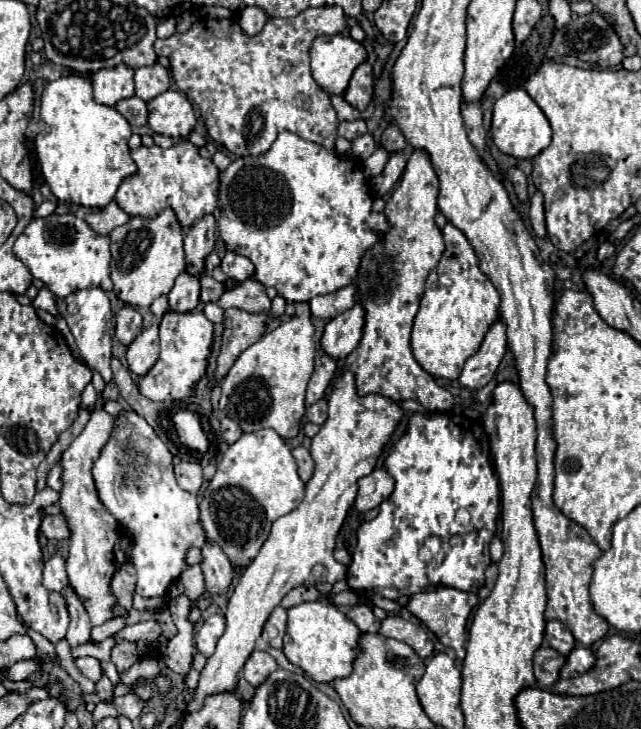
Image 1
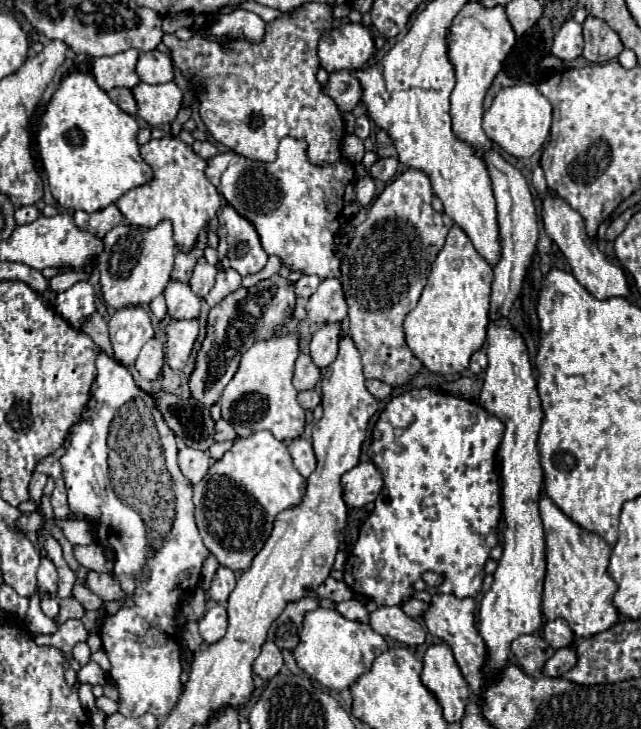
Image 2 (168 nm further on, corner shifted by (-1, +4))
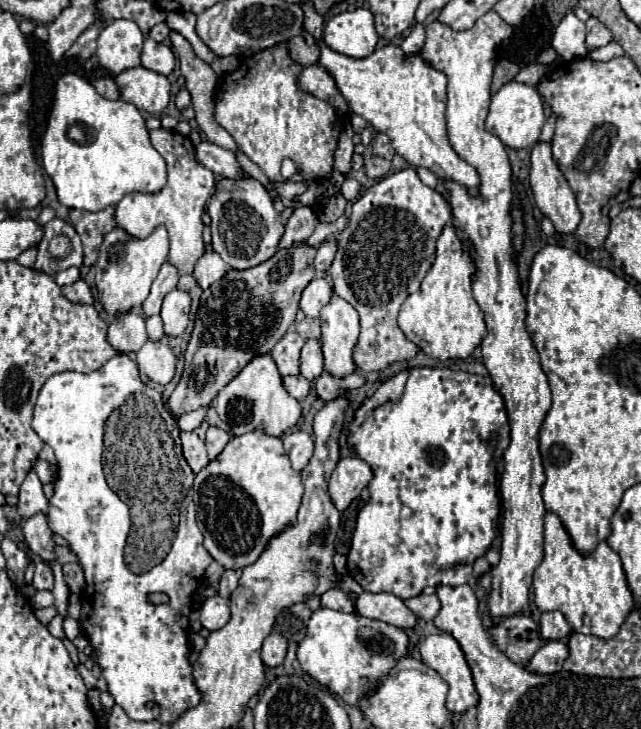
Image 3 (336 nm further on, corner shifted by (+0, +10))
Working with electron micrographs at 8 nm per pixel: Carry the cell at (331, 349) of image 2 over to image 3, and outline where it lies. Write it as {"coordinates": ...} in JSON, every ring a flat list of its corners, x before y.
{"coordinates":[[311,338,305,342,301,350,301,374,307,380,315,380,323,372,323,352,321,352,321,342]]}

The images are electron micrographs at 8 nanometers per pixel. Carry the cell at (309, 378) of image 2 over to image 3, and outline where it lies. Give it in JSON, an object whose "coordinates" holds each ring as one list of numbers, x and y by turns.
{"coordinates":[[287,332,273,348,271,356,277,362,281,376,297,376,299,374,299,352,305,340,297,332]]}

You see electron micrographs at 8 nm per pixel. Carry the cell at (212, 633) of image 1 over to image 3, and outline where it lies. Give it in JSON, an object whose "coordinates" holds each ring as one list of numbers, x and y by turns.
{"coordinates":[[215,594,213,598,207,598,201,604,201,624,209,632,223,628,229,622,229,600]]}

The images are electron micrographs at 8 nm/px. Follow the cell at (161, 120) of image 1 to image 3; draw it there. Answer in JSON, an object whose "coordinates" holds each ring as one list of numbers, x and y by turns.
{"coordinates":[[137,66,117,74,115,82,119,86,121,100,135,104,143,112,161,114,169,104,171,82,163,74]]}

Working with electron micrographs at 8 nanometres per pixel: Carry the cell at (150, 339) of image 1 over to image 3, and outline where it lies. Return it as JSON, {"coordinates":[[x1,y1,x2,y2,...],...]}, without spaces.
{"coordinates":[[147,340,137,352,139,372,157,384,169,384,175,376,175,356,169,346]]}

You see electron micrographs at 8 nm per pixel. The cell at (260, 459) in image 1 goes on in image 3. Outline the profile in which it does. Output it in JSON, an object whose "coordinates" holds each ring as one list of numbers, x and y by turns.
{"coordinates":[[255,428,253,432,247,432,243,436,233,436,225,450,195,476,193,490,197,506,197,526,205,536,207,552,225,568,235,570,253,564,263,552,269,538,273,538,285,526,295,524,303,498,301,474,291,468,281,438,269,436,261,428]]}

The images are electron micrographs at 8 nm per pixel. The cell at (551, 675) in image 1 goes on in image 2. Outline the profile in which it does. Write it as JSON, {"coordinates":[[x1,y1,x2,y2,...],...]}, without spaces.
{"coordinates":[[524,634,512,642,512,656,526,674,536,674,554,654,554,648,540,634]]}

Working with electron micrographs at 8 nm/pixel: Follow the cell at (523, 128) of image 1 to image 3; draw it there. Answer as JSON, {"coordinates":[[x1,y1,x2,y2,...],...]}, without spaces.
{"coordinates":[[513,80,513,82,503,84,499,92,491,98,489,112,485,118,485,128,491,134,497,134,505,146,521,150,521,148,533,148,537,144,545,120,547,120,545,106,543,106,543,98,539,96,537,88,531,84]]}

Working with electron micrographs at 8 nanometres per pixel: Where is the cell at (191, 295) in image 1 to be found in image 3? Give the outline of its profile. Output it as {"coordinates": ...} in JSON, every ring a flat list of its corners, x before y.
{"coordinates":[[175,288,165,296,161,306,161,318,165,324,167,336,179,336,185,332,187,320,189,320,189,306,191,306,189,292]]}

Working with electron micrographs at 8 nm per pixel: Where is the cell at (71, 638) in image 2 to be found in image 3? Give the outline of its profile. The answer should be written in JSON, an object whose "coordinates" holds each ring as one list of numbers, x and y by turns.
{"coordinates":[[49,562,49,566,53,568,55,574,55,588,53,588,53,596,55,596,55,608,59,610,59,614,63,618,67,618,67,608,69,608,69,588,63,580,63,572,61,572,61,564,57,562]]}

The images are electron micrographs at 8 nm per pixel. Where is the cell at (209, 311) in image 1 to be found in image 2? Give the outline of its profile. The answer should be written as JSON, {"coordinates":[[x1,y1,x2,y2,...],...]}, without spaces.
{"coordinates":[[220,270,216,274,214,288,206,294,204,300,208,302,208,306,216,306,222,298,226,298,230,292,240,288,240,284,242,284,242,276,236,270]]}

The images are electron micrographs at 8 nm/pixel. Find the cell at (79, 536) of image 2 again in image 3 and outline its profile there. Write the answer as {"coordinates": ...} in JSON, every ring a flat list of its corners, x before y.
{"coordinates":[[31,470,25,478,25,482,21,484,21,492,19,492,19,504,17,504,19,514,27,520,37,512,47,512,49,510,49,502,43,494,43,486,37,478,37,472]]}

